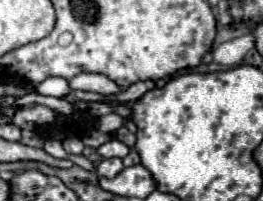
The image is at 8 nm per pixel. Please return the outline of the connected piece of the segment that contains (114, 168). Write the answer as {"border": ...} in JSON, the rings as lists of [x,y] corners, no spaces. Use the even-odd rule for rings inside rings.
{"border":[[[114,157],[114,159],[104,159],[104,161],[98,165],[98,175],[106,177],[106,179],[114,179],[122,169],[124,169],[122,159],[118,159],[118,157]]]}

